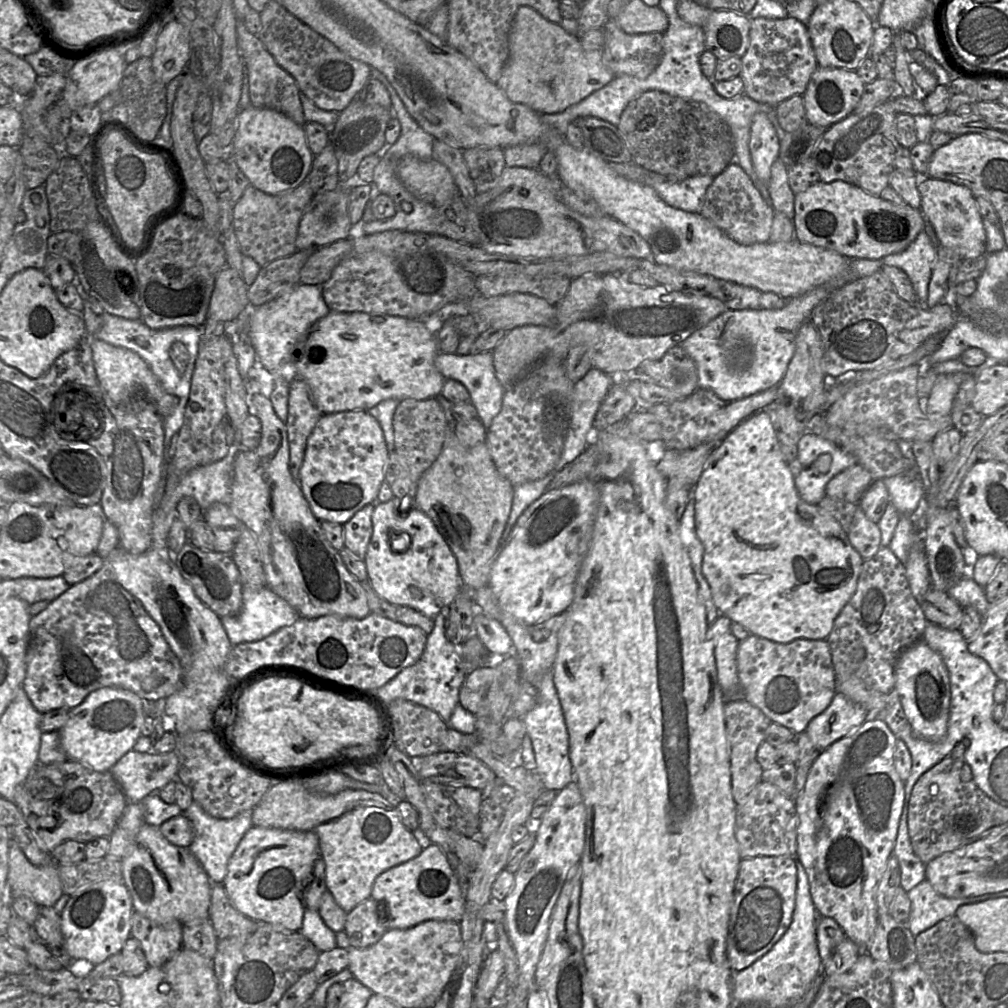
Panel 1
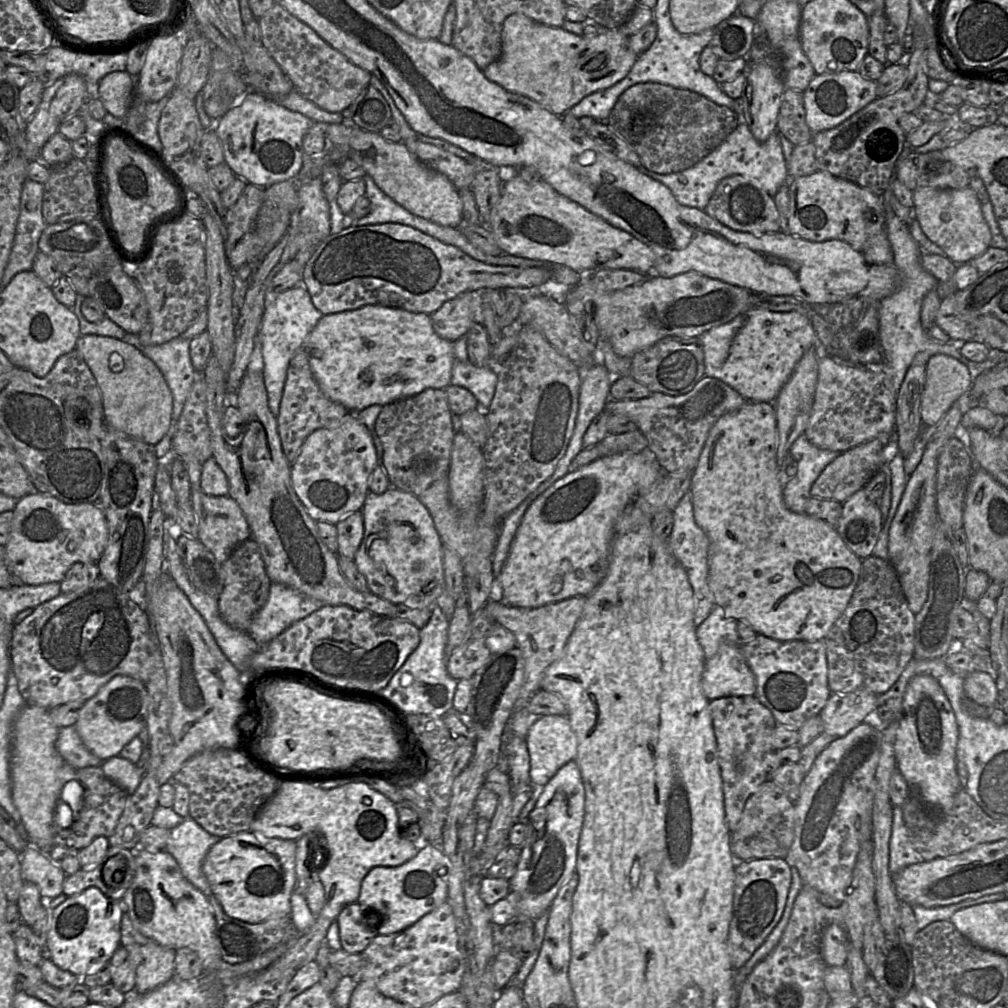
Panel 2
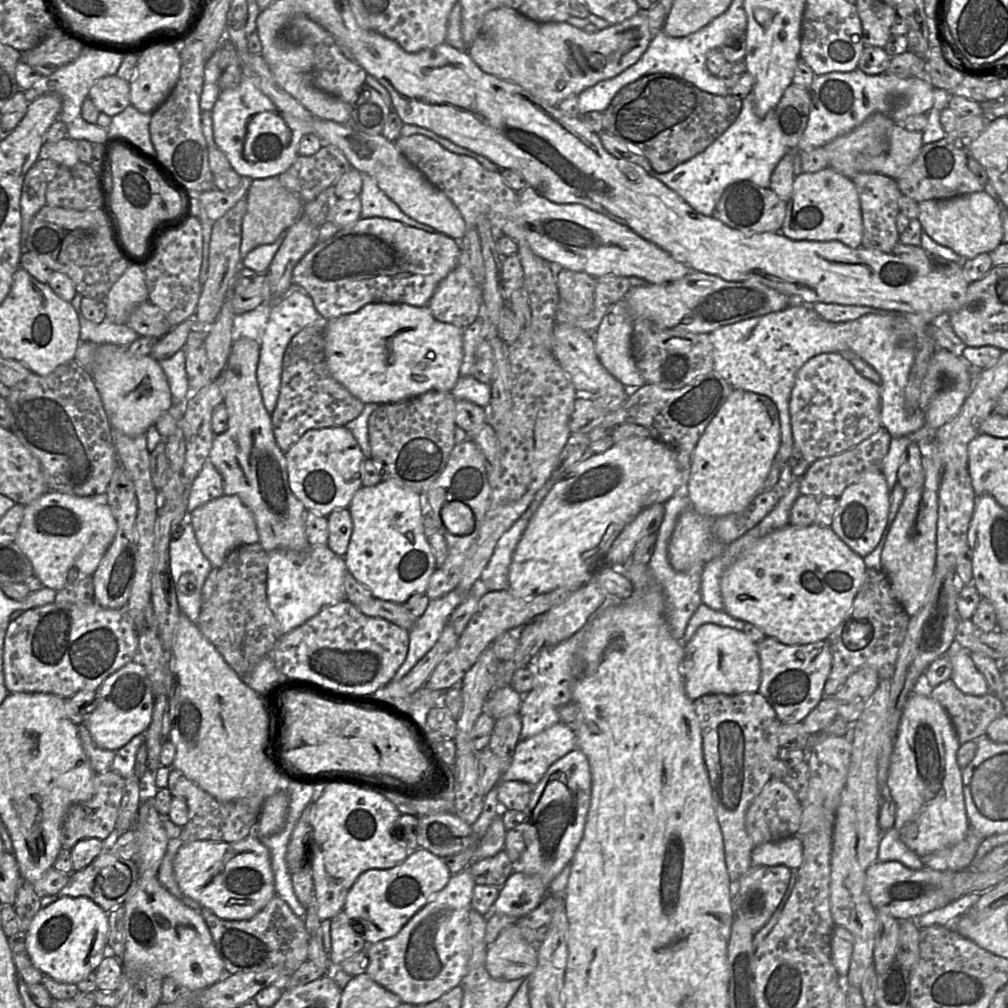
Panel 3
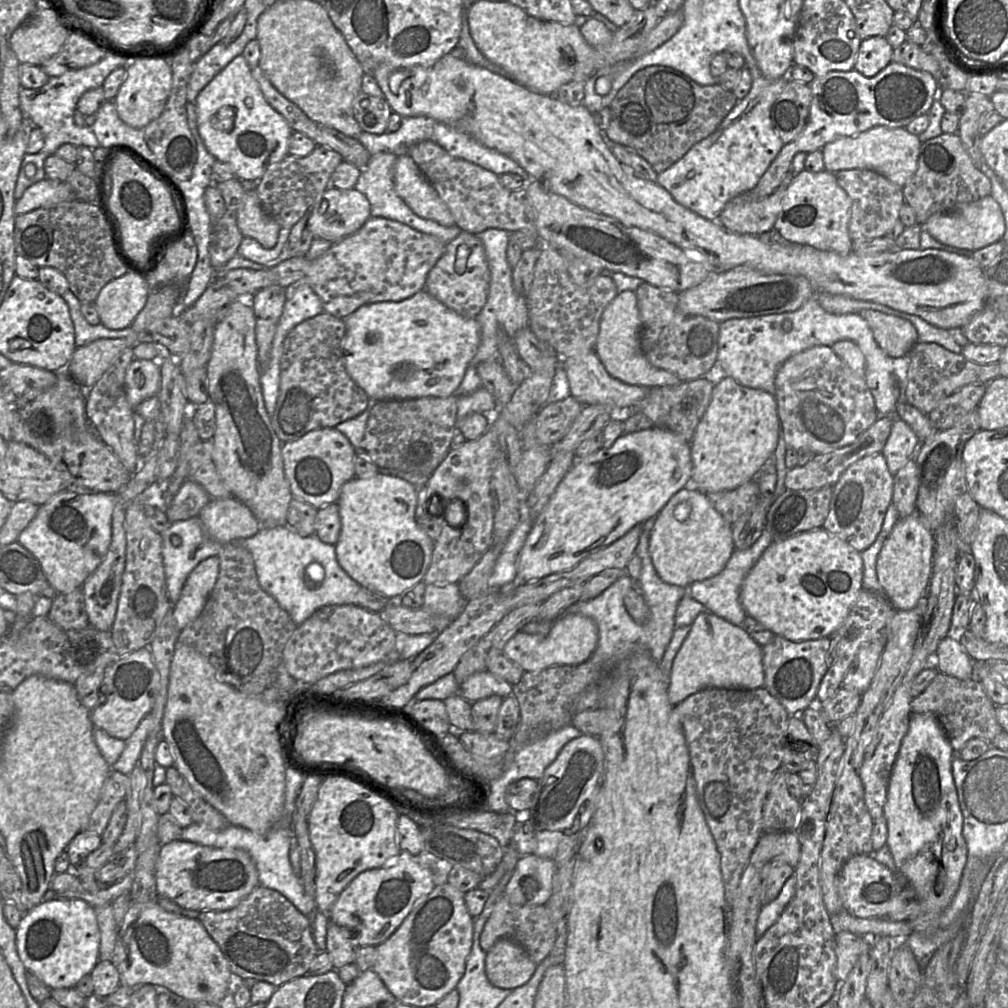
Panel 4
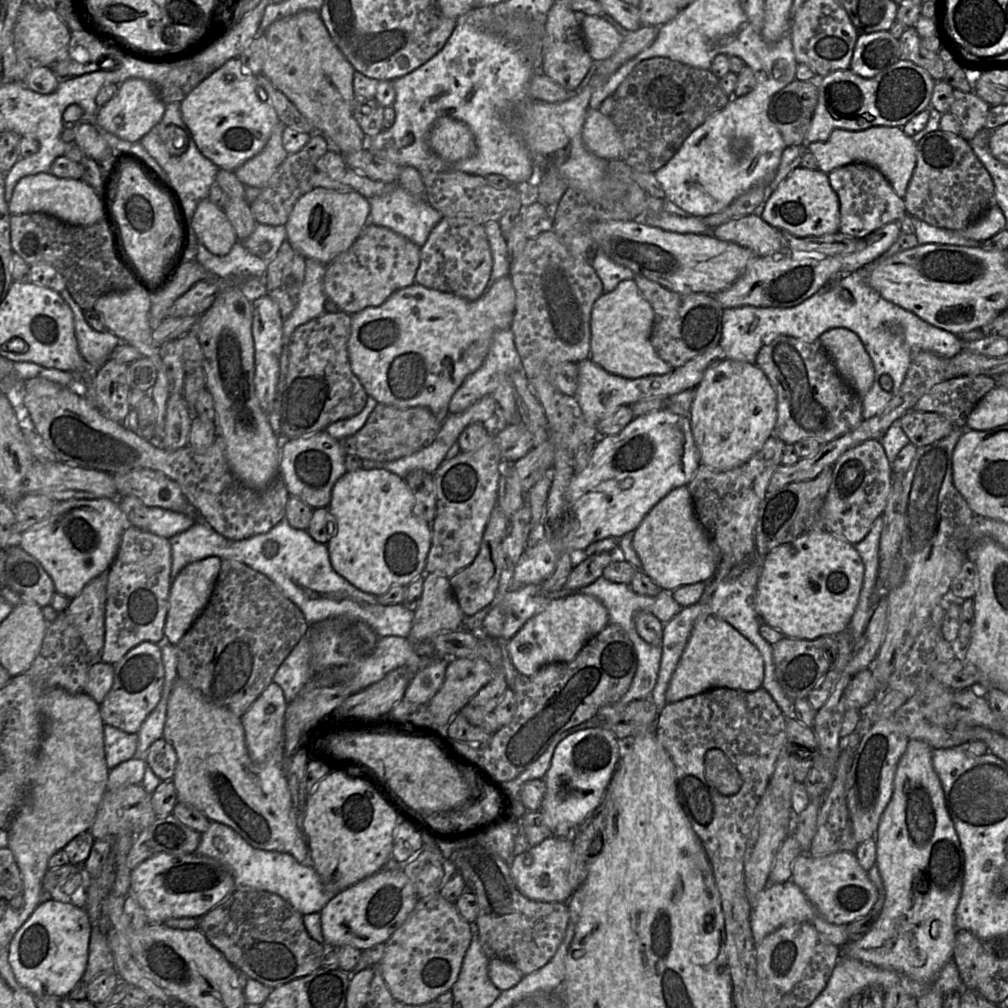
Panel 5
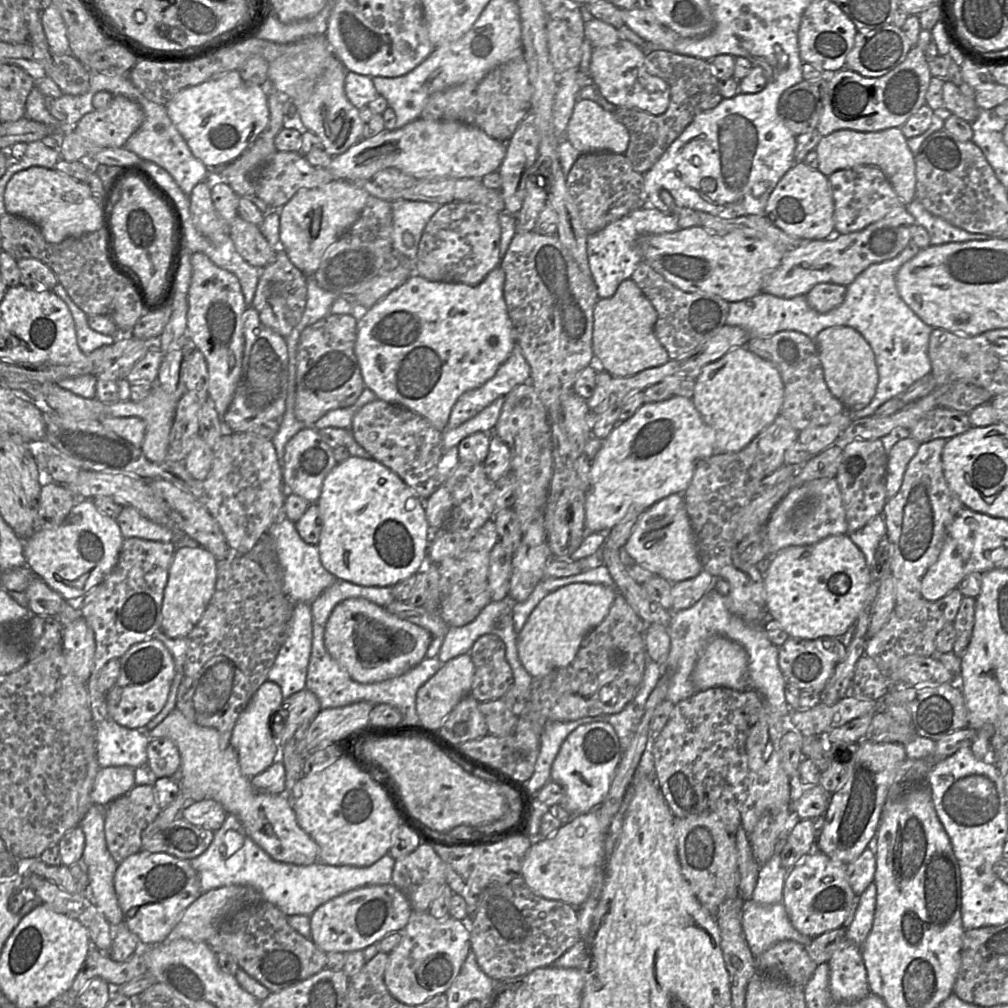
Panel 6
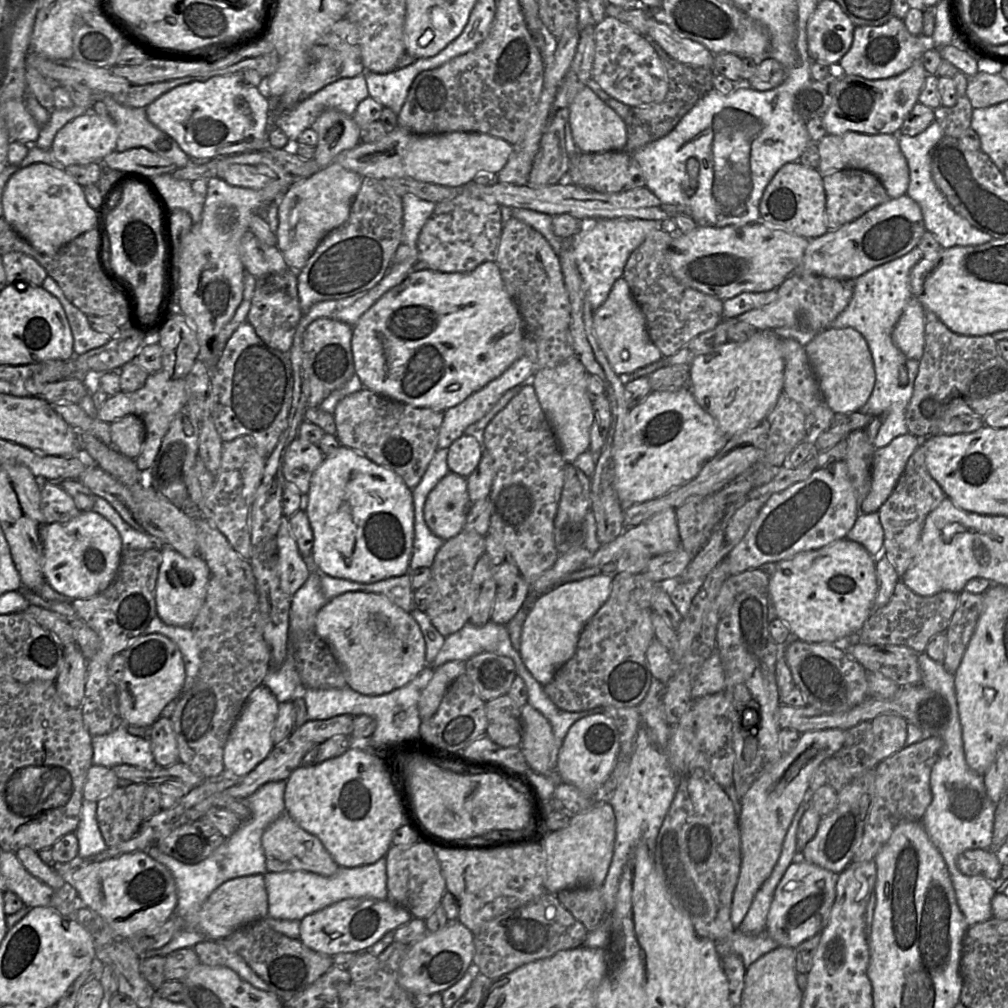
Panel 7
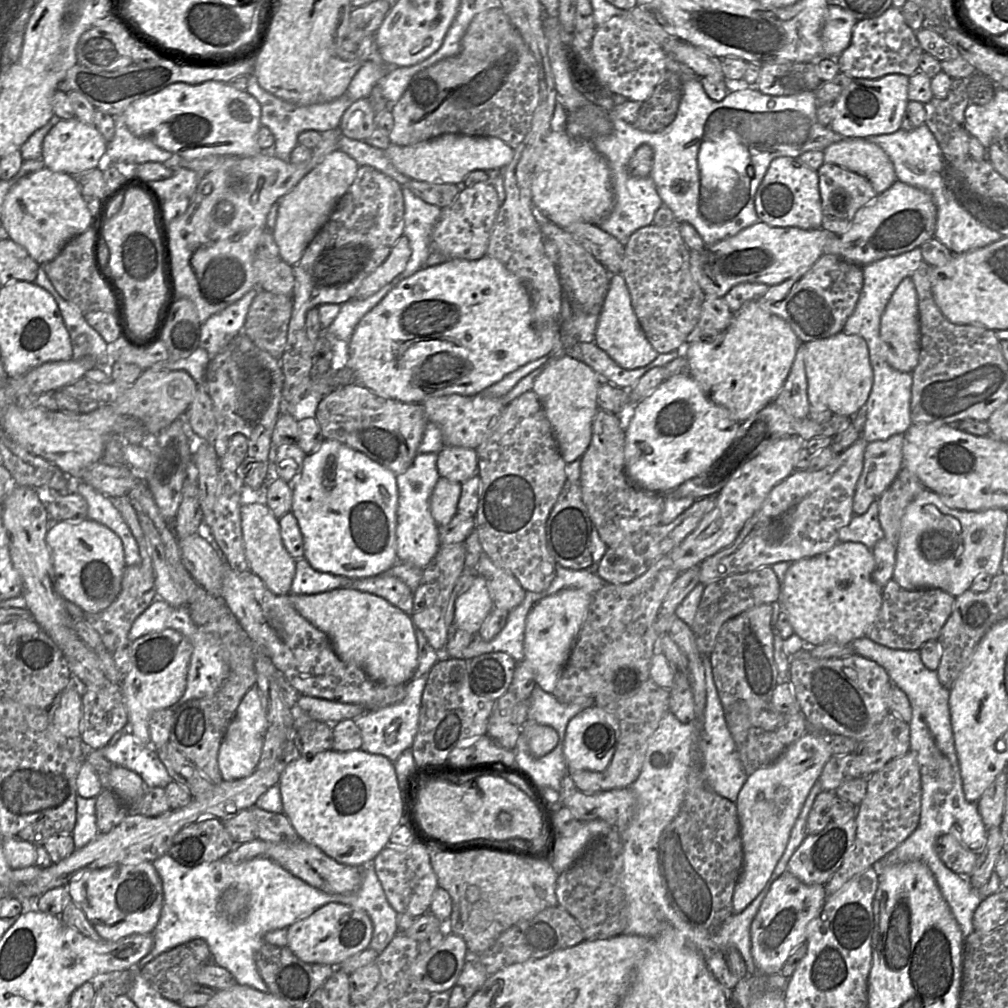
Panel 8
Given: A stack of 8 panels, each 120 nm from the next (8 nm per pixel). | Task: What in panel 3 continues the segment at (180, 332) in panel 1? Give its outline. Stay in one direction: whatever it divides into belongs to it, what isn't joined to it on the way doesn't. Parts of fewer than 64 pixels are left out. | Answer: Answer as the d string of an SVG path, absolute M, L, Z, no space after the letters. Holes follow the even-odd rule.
M184 348L180 349L169 358L159 360L163 369L172 396L172 404L187 403L189 383L186 373L186 354Z

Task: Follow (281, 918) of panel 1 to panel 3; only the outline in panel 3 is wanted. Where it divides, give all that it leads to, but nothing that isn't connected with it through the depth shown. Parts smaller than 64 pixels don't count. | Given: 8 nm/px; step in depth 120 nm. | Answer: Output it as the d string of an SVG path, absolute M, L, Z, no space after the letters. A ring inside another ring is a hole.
M254 833L237 842L190 840L176 853L173 872L185 896L224 920L249 920L276 895L269 851Z

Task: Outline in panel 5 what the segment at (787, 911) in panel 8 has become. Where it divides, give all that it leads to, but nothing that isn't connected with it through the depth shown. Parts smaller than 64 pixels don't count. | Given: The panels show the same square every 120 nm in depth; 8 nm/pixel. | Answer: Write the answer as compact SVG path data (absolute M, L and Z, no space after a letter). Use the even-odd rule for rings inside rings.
M840 851L818 858L809 853L800 854L793 862L791 881L799 886L826 921L836 925L849 925L865 917L879 896L868 871L861 867L854 852Z

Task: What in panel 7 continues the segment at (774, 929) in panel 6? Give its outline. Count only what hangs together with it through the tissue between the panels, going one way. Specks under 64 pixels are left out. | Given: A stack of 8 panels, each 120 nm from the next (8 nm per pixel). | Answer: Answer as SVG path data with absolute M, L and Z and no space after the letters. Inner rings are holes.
M735 929L727 939L715 941L715 943L716 951L721 959L728 954L737 954L747 970L760 957L779 947L766 931L750 935L739 929Z

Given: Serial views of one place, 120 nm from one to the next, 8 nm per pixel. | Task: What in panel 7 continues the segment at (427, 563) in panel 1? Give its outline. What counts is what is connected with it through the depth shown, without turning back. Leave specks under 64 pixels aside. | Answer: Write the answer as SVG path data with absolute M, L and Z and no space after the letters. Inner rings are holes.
M345 446L326 456L315 470L303 508L313 531L311 563L321 574L358 583L373 583L407 574L414 541L412 489L394 472Z

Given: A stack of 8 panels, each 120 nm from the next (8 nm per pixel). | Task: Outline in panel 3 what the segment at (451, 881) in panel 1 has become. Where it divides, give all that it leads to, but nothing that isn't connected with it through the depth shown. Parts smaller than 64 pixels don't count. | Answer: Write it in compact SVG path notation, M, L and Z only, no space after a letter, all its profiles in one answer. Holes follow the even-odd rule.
M418 848L409 852L407 858L393 868L363 872L350 888L342 910L351 924L354 920L361 922L366 944L374 944L395 936L418 910L446 886L452 876L443 859Z

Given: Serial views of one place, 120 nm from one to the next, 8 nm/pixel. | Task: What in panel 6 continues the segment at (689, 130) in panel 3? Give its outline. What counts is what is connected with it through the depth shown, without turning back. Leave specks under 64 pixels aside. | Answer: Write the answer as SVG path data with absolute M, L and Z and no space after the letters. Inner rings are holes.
M658 49L646 52L646 68L650 74L664 79L670 86L670 103L660 115L638 108L617 107L614 112L629 132L626 157L633 169L642 175L650 170L670 145L699 114L715 108L723 99L718 88L719 79L713 73L710 61Z

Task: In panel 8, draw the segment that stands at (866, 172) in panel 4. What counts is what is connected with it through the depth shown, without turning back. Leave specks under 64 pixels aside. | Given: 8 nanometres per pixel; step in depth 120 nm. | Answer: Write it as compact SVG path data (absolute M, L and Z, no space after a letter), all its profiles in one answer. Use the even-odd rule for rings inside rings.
M824 162L817 172L822 202L821 228L837 235L844 234L849 229L856 212L872 201L878 193L868 178L842 166Z

